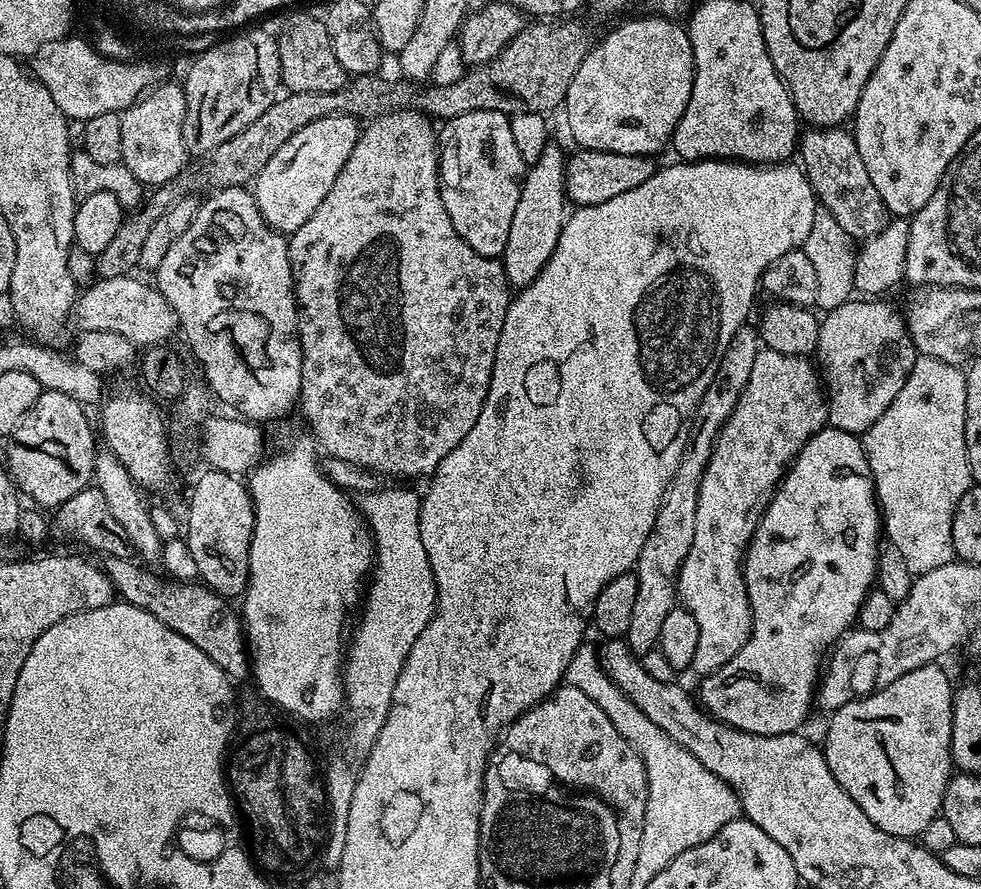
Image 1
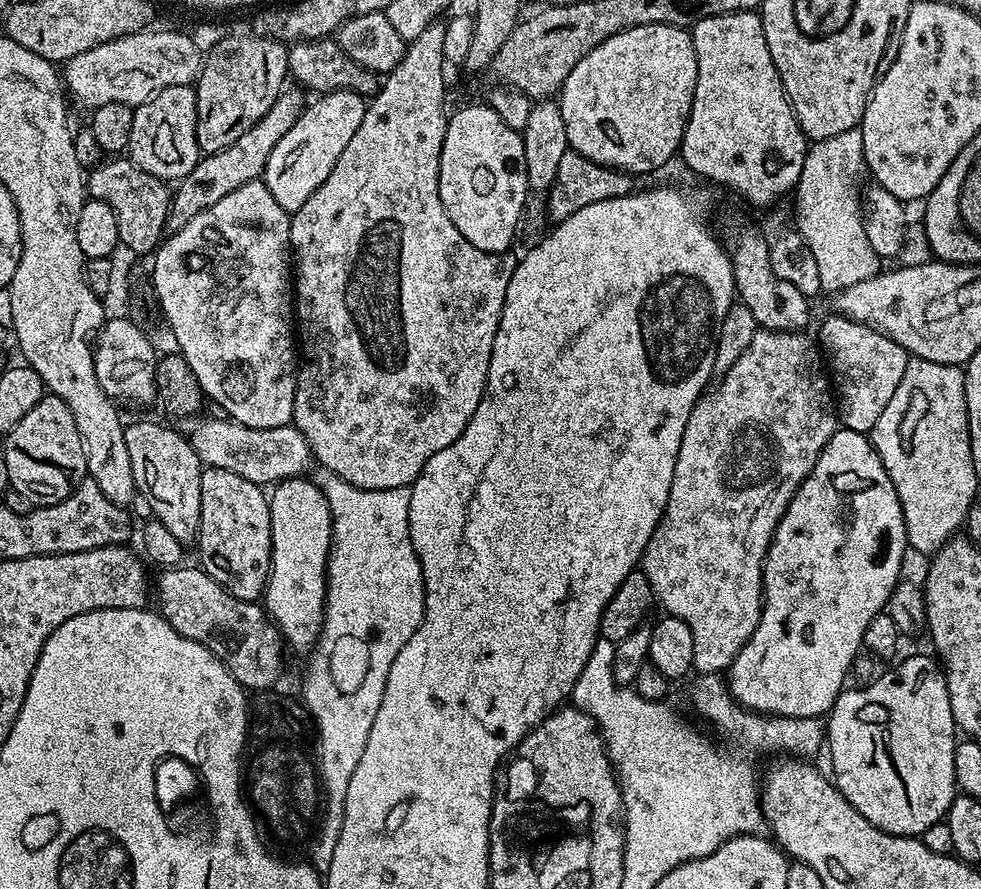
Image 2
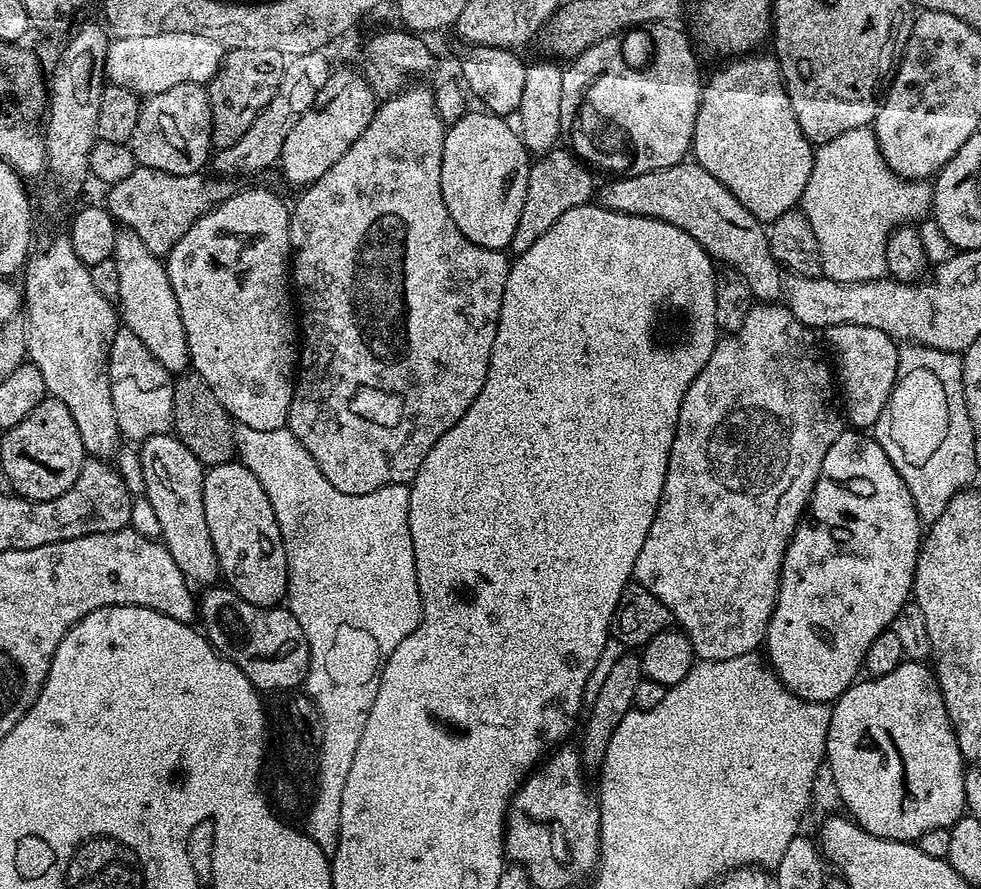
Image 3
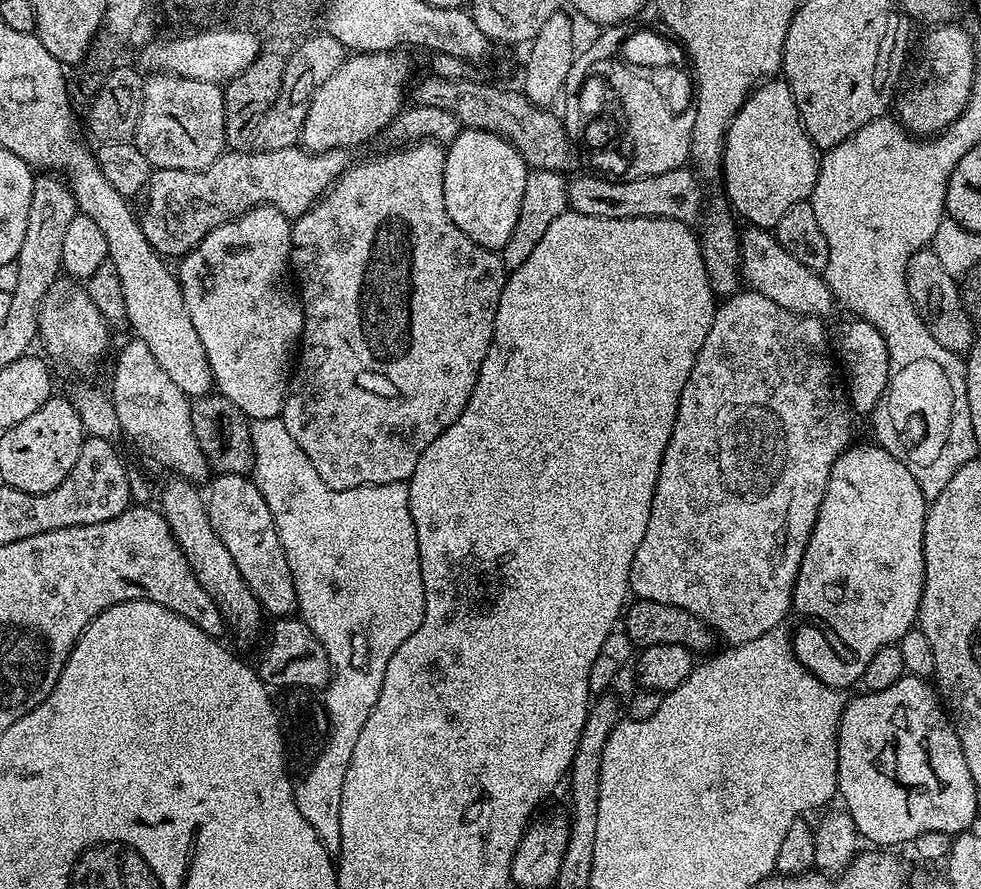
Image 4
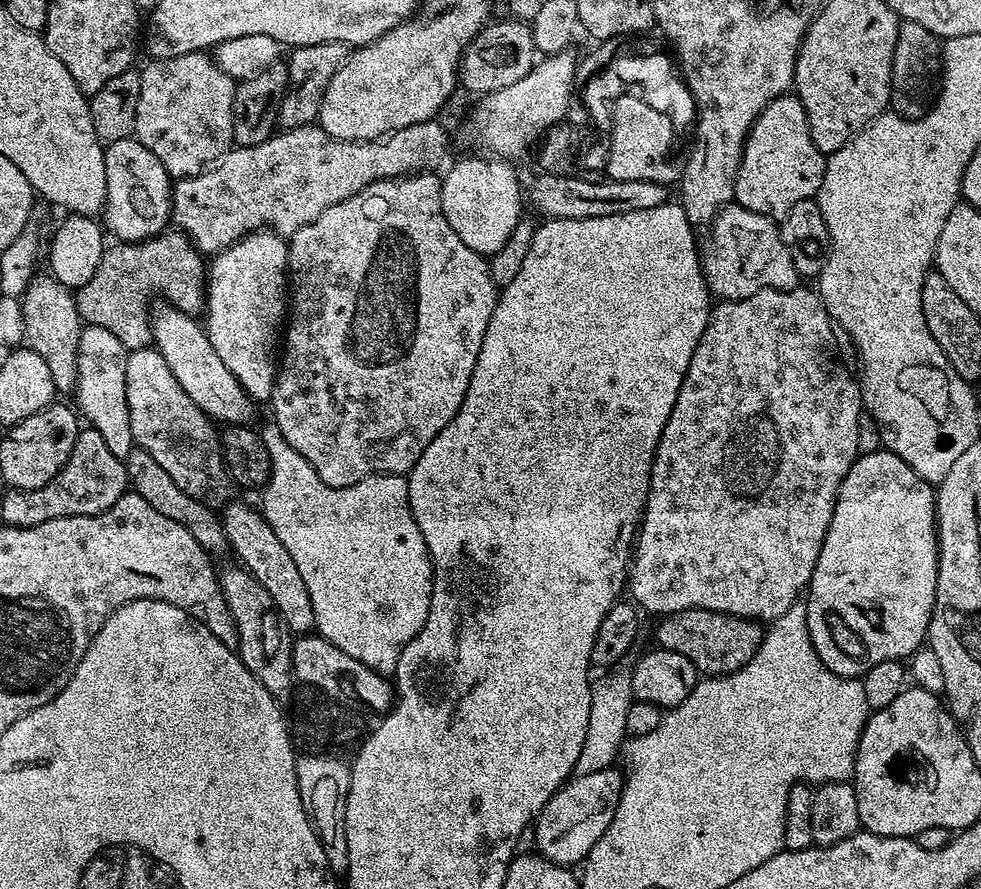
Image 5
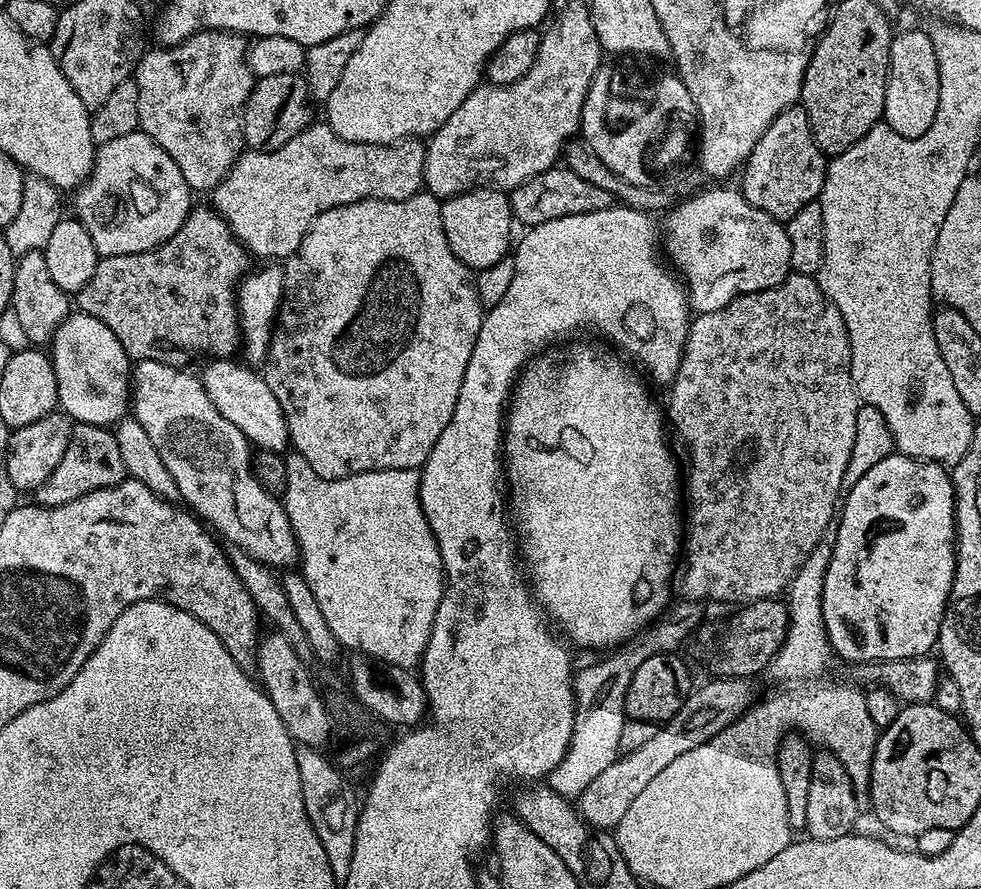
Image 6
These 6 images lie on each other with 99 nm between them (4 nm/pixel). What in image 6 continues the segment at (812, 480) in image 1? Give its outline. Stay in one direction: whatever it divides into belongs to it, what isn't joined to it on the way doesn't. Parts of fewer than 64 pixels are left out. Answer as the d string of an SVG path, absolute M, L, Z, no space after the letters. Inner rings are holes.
M893 454L882 458L878 466L873 466L868 473L862 474L862 478L858 478L856 485L847 491L842 502L842 509L838 514L838 524L839 520L840 526L834 530L836 538L834 550L822 588L822 618L826 626L828 644L832 647L833 653L844 660L853 660L856 666L877 661L927 657L937 647L940 639L942 618L950 598L956 569L956 491L952 489L949 469L932 460L916 460L913 456L903 454Z

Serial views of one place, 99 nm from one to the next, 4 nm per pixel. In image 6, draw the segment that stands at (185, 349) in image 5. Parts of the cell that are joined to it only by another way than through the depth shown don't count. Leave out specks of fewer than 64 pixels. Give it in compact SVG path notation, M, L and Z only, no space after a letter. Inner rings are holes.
M232 358L209 359L205 363L208 365L204 372L199 373L200 385L206 390L210 402L214 402L218 414L222 414L222 418L226 418L232 425L238 426L249 445L262 451L283 453L290 441L286 418L282 414L282 406L278 406L278 398L274 398L274 390L266 386L259 371L243 363L235 364L236 362Z

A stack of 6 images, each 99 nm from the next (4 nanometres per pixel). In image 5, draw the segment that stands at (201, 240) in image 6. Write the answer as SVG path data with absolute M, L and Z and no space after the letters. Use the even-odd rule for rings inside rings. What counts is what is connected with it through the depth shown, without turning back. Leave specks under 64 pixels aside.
M165 230L160 233L159 236L152 236L148 240L142 240L139 242L116 242L112 245L105 247L102 254L102 262L98 262L98 270L94 270L94 274L90 277L90 282L86 282L86 286L75 289L74 295L76 297L76 305L78 306L78 314L81 321L85 325L94 325L101 327L105 330L110 330L111 334L114 334L118 338L118 341L122 342L122 346L126 349L134 348L146 348L152 344L152 321L150 319L150 304L148 308L148 299L151 296L160 295L161 301L170 303L175 306L179 312L186 312L189 314L196 314L196 311L203 309L206 304L206 260L203 255L198 251L195 244L179 230Z

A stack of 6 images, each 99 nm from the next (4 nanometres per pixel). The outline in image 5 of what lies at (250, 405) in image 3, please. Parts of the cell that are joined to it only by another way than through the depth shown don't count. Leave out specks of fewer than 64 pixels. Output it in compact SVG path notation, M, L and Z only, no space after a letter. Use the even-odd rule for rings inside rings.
M271 230L251 232L211 257L206 268L206 331L210 346L214 346L226 370L238 378L254 402L271 401L278 367L278 345L289 308L285 237L277 236Z

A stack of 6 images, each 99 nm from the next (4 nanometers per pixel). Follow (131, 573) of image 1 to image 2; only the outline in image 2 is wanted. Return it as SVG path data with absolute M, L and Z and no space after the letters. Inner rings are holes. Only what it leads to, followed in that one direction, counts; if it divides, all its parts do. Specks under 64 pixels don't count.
M185 566L165 567L160 573L161 576L154 580L154 600L157 600L158 611L164 617L164 621L178 634L206 646L210 654L214 654L234 674L234 678L245 690L252 688L268 688L280 676L280 671L284 668L284 652L286 645L284 637L280 635L280 629L272 622L272 617L264 611L259 603L234 598L210 574L206 574L203 568L193 566L193 568L184 568Z

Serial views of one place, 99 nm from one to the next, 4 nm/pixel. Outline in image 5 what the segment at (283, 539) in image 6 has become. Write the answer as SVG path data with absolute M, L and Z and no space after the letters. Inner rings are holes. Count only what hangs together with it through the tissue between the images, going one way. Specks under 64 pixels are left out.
M154 346L129 351L126 362L126 398L129 400L130 430L133 432L135 447L150 454L186 494L207 502L223 501L223 496L230 487L230 480L228 469L225 468L224 450L221 448L221 433L216 430L217 425L208 415L198 410L194 402L190 402L190 394L186 394L182 386L178 386L178 378L170 374L166 358L162 358L162 354Z

